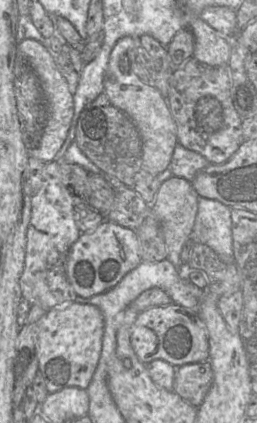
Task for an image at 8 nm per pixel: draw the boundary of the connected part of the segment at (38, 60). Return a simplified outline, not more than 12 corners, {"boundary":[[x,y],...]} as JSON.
{"boundary":[[34,39],[17,51],[36,72],[47,105],[30,155],[62,161],[74,94],[48,48]]}

